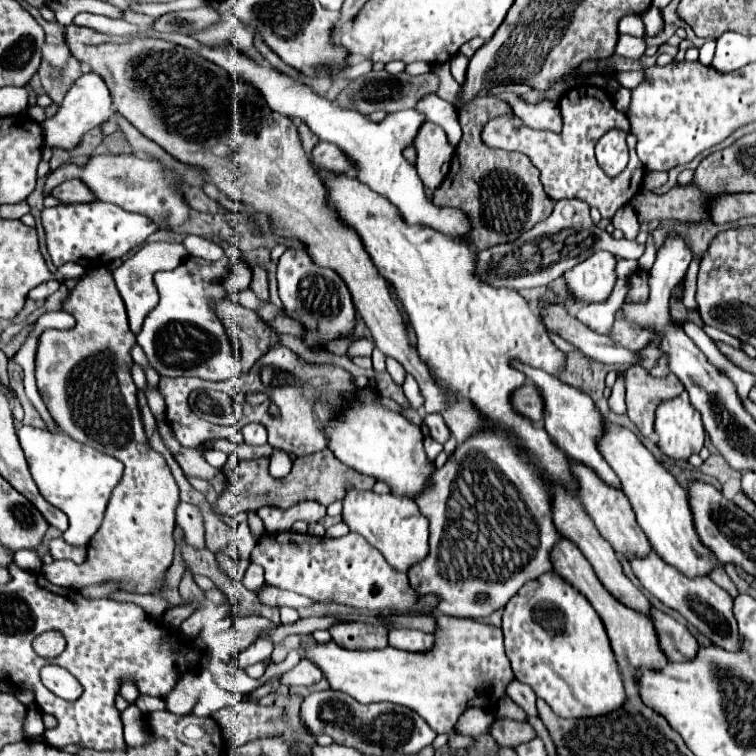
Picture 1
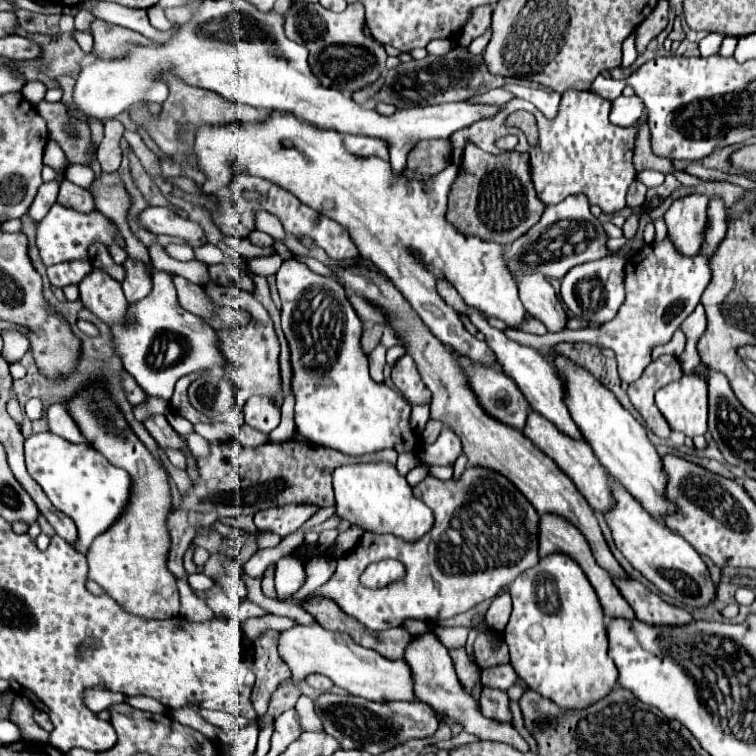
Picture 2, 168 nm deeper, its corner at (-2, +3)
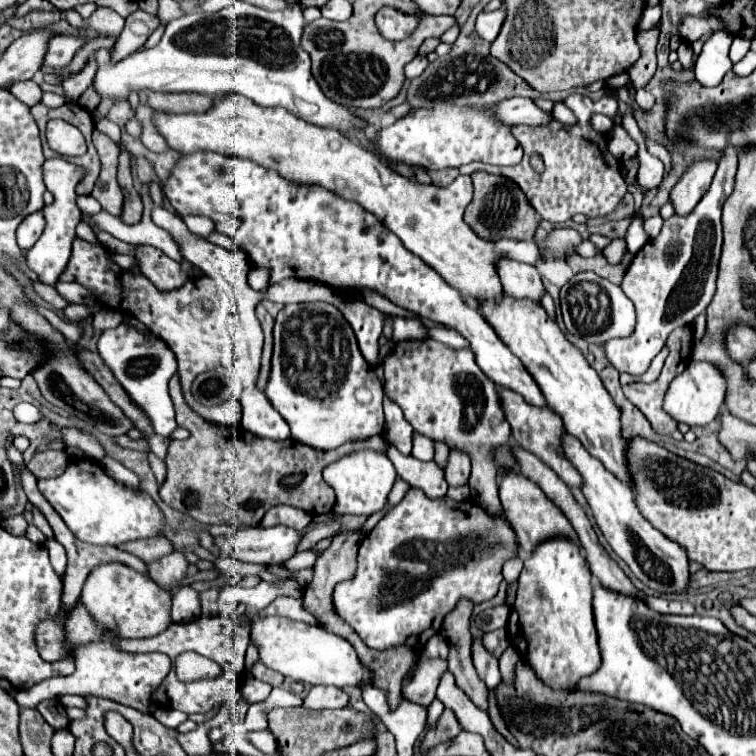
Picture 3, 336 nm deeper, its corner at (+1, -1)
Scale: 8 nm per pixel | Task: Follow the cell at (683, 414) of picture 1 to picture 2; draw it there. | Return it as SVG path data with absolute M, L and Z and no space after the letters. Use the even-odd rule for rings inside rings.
M684 374L678 382L670 382L656 392L656 406L670 422L672 430L678 430L690 438L706 434L708 430L708 400L706 400L706 376Z

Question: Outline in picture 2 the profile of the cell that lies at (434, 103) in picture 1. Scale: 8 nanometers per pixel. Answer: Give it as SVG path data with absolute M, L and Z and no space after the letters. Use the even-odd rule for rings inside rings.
M492 89L480 96L475 96L474 98L470 98L468 102L472 103L481 103L481 104L492 104L495 106L501 106L506 102L510 101L513 98L513 94L502 89Z

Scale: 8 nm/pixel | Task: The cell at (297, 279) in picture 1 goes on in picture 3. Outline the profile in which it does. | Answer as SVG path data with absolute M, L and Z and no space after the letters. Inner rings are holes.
M287 304L275 318L275 352L271 360L271 378L265 388L273 408L291 426L291 438L307 444L315 450L333 450L345 442L367 440L375 434L383 434L385 418L381 408L383 386L369 362L363 358L357 346L357 338L343 318L343 314L331 304Z

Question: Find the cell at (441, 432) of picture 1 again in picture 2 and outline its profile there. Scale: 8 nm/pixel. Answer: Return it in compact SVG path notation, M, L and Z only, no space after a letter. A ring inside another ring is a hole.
M444 428L440 438L434 444L426 444L422 448L420 458L426 464L434 464L434 466L454 466L454 462L460 454L462 454L460 438L454 432L450 432L448 428Z

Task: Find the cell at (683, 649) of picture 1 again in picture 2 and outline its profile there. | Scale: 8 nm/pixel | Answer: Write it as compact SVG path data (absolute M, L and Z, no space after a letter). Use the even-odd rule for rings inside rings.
M614 576L614 584L624 600L632 606L636 618L646 624L688 624L692 620L688 610L664 602L658 594L650 592L644 584L630 576Z

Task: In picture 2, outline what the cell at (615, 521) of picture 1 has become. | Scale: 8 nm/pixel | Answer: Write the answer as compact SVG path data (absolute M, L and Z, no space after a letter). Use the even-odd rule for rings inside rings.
M530 410L528 412L528 420L526 426L522 428L526 432L526 438L534 440L534 446L540 448L542 452L546 452L546 456L550 456L558 468L574 482L574 486L580 490L580 494L588 500L588 504L598 510L598 512L606 512L612 508L614 500L610 496L610 484L608 484L608 474L604 472L604 466L598 462L598 458L594 456L594 452L590 450L590 446L584 440L574 440L570 436L566 436L564 432L560 432L552 422L548 422L542 414Z

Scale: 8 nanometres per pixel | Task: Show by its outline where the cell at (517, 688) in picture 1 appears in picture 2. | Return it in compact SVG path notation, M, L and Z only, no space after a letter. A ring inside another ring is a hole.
M510 664L492 666L492 668L482 670L482 684L484 686L498 688L498 690L508 690L512 684L518 684L518 682L520 682L520 678Z

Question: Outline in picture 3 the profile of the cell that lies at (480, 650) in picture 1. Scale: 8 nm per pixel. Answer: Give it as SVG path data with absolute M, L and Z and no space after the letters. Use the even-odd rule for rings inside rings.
M251 614L251 642L259 646L261 662L291 680L337 688L373 686L373 672L359 660L355 648L345 638L331 634L319 626L279 616L259 618L257 614Z

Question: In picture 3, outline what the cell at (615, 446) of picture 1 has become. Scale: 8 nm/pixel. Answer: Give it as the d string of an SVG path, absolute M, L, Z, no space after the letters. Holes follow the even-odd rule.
M503 296L497 302L479 304L481 314L493 324L499 338L507 344L507 348L523 362L527 372L539 384L547 406L563 418L565 430L575 436L583 448L597 458L613 476L633 488L627 450L629 440L621 436L621 412L617 404L611 400L611 394L605 390L597 372L587 364L583 354L565 338L559 326L545 314L543 306L511 300Z

